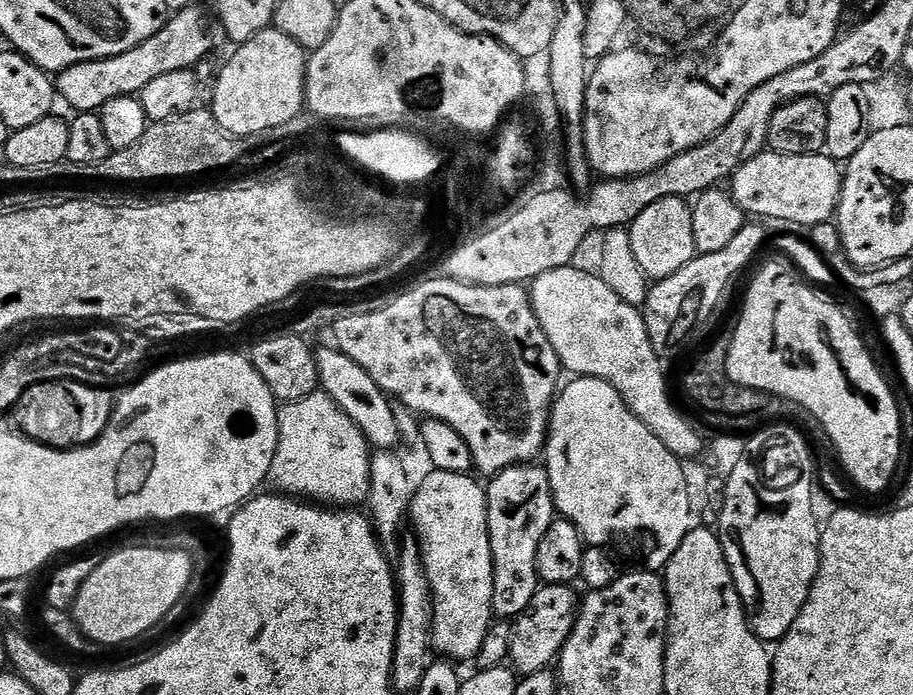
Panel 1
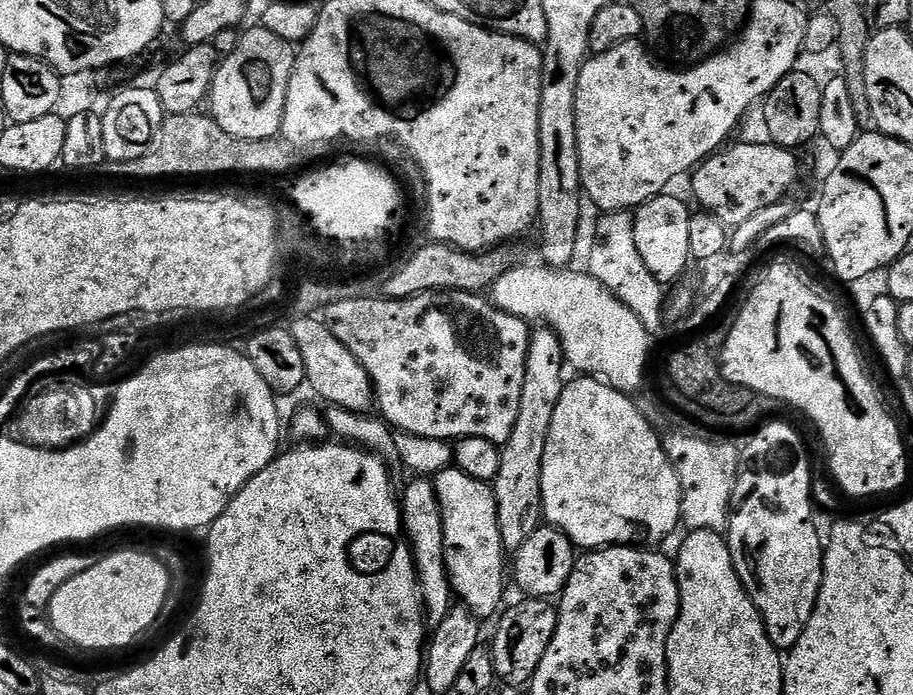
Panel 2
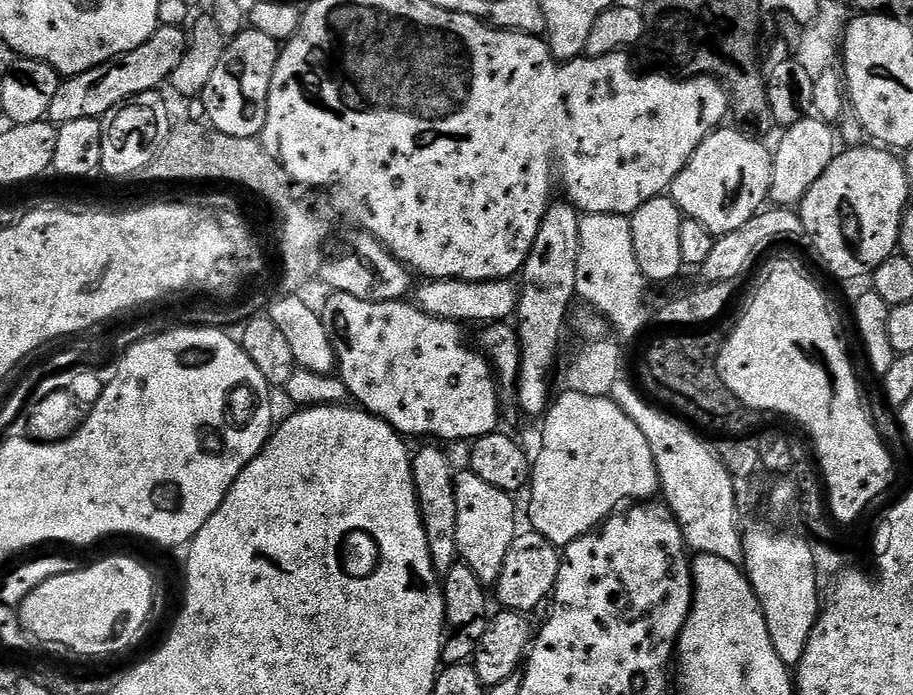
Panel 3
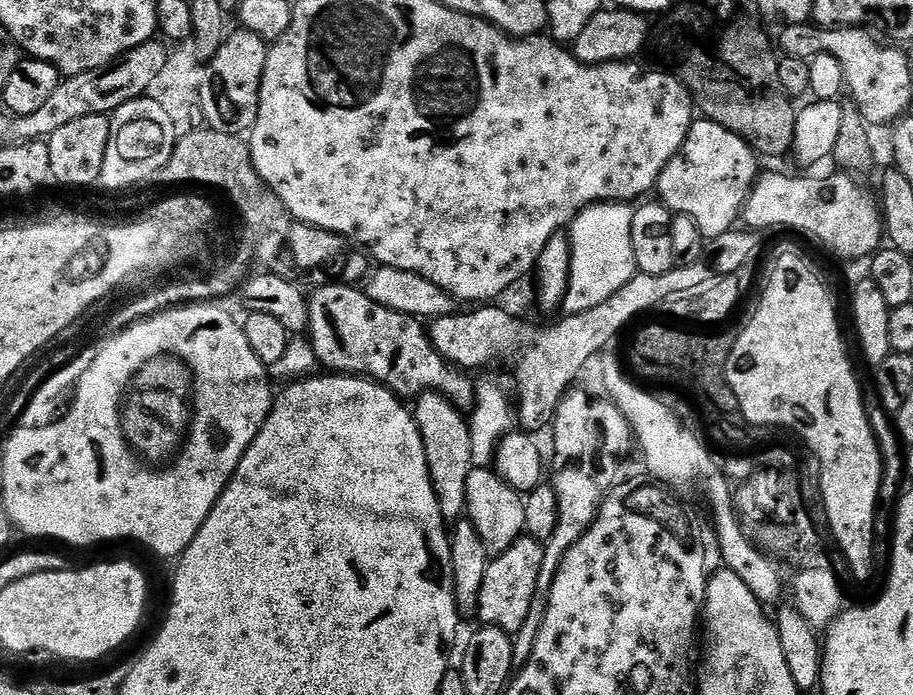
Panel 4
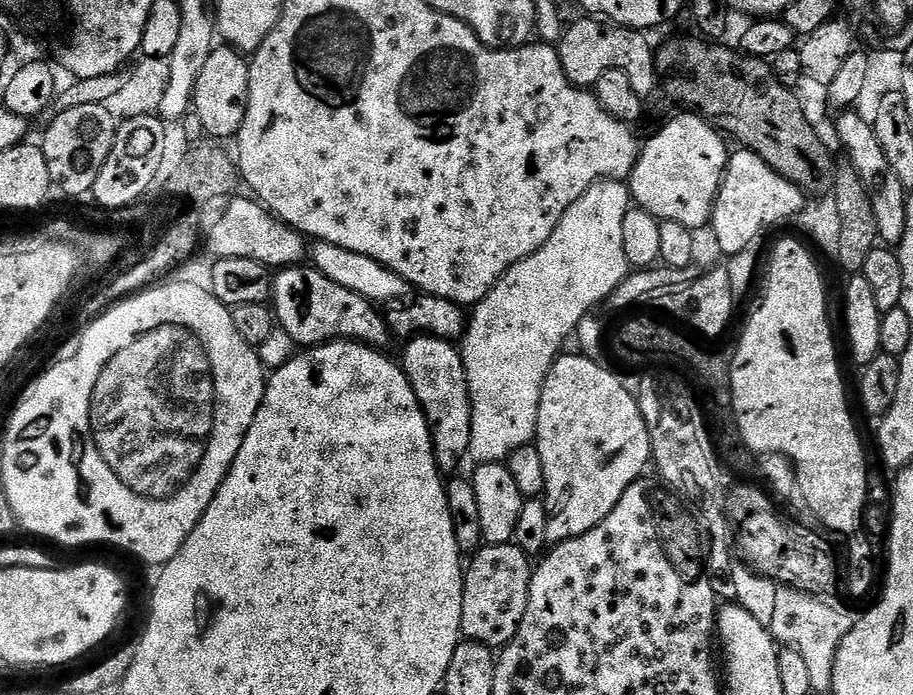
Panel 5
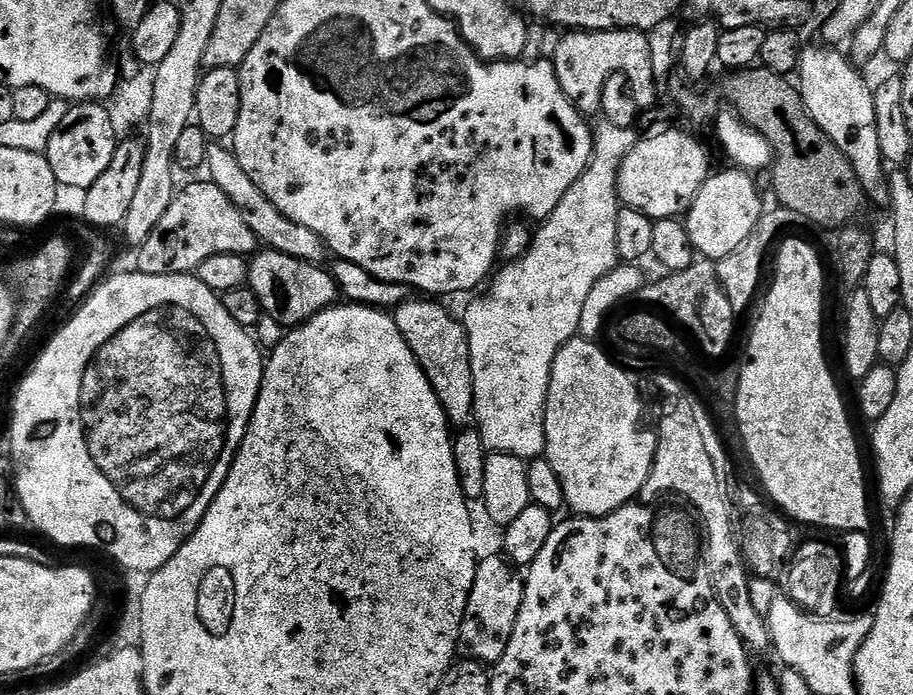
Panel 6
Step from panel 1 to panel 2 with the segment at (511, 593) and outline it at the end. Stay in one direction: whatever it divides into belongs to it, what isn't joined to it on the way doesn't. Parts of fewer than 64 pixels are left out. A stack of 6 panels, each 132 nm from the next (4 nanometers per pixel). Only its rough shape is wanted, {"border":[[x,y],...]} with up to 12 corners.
{"border":[[529,335],[518,422],[494,481],[517,550],[542,526],[542,454],[566,383],[562,342]]}

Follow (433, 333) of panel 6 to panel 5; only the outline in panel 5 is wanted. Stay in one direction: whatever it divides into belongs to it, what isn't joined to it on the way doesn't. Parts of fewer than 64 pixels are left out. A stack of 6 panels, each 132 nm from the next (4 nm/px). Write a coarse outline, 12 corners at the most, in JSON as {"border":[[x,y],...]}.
{"border":[[417,334],[402,367],[441,473],[468,456],[472,399],[460,349]]}

